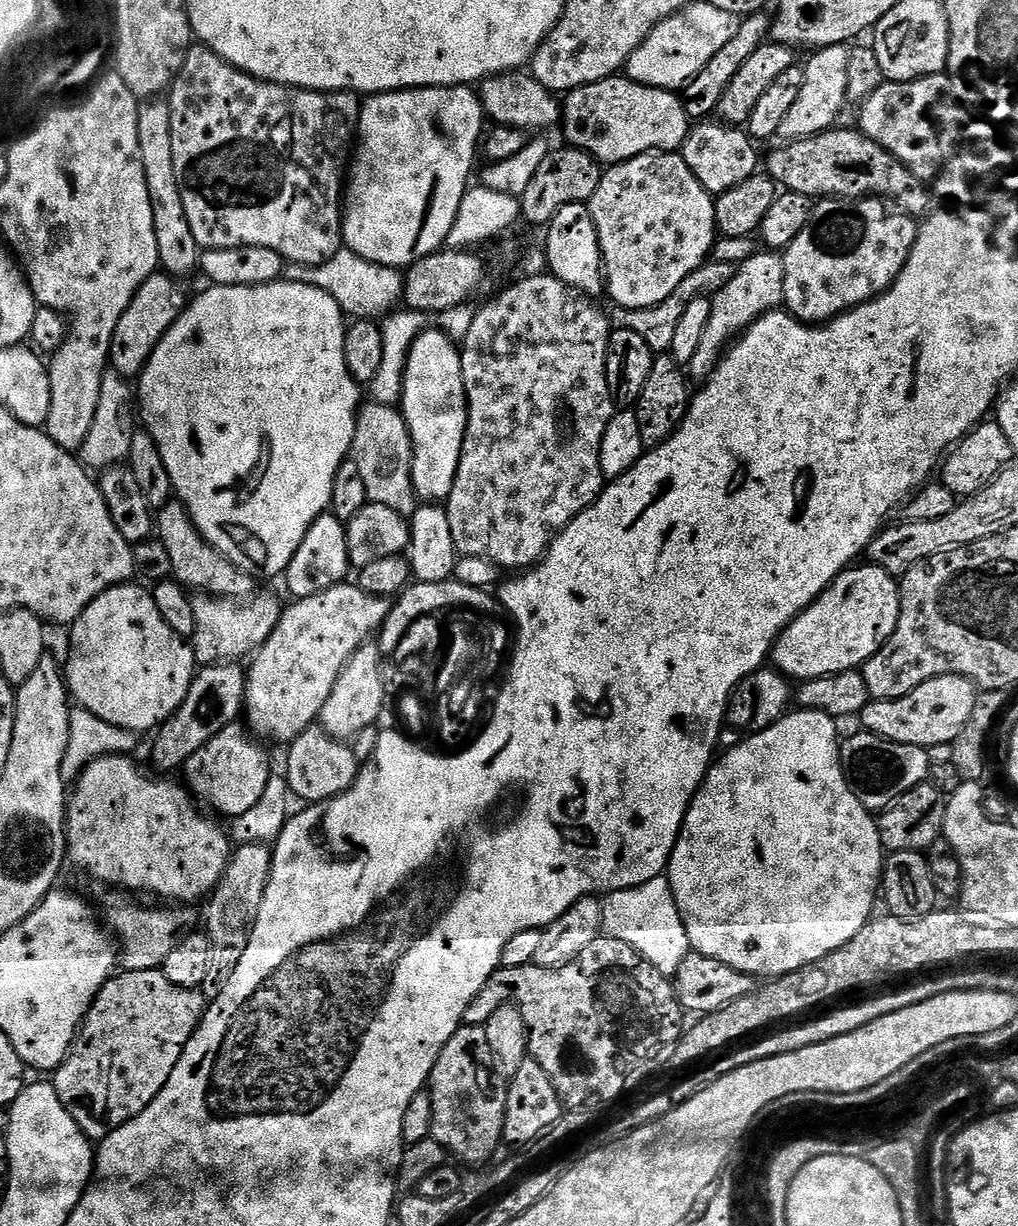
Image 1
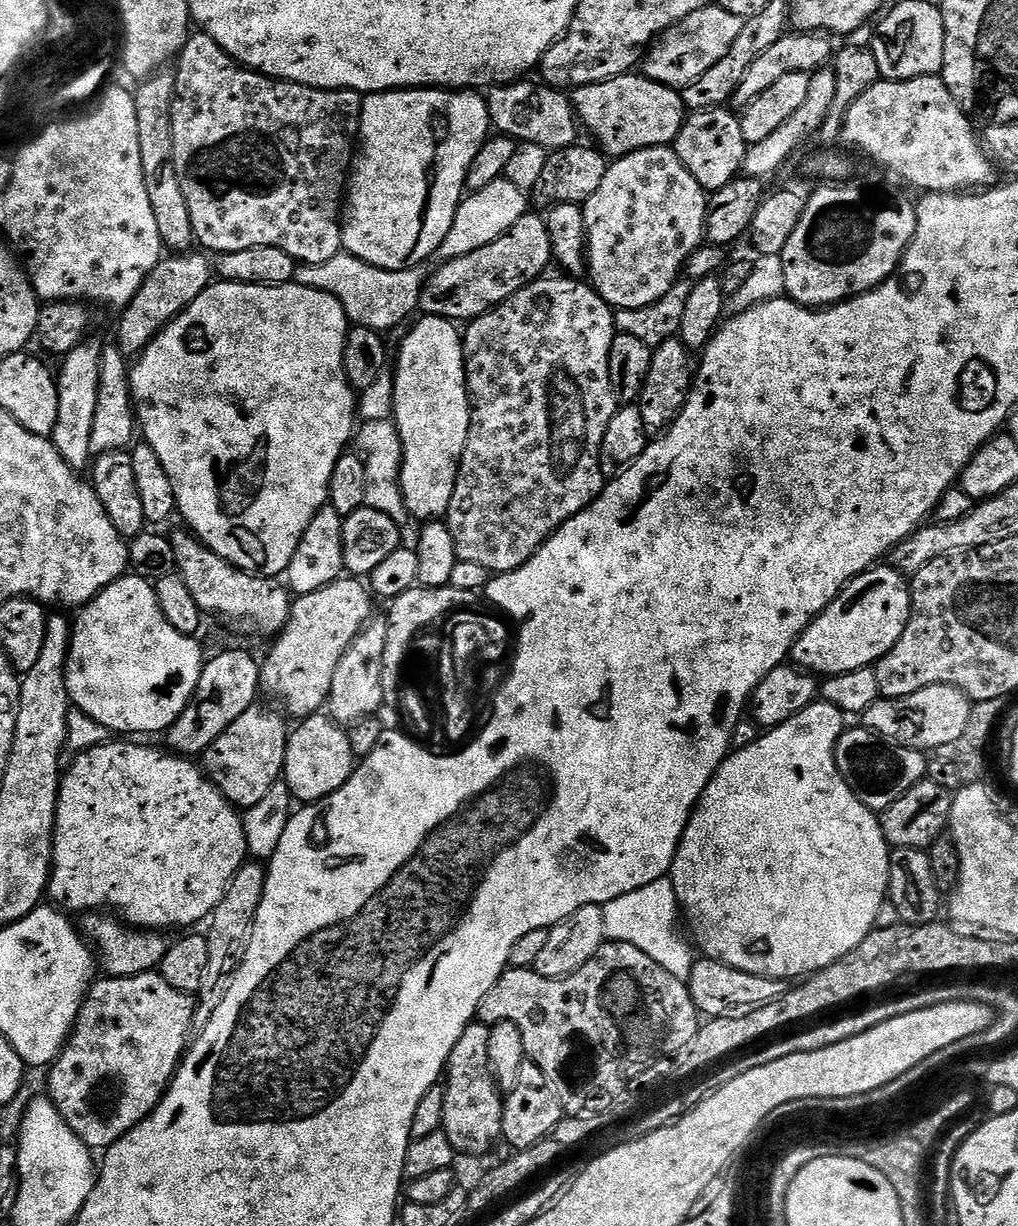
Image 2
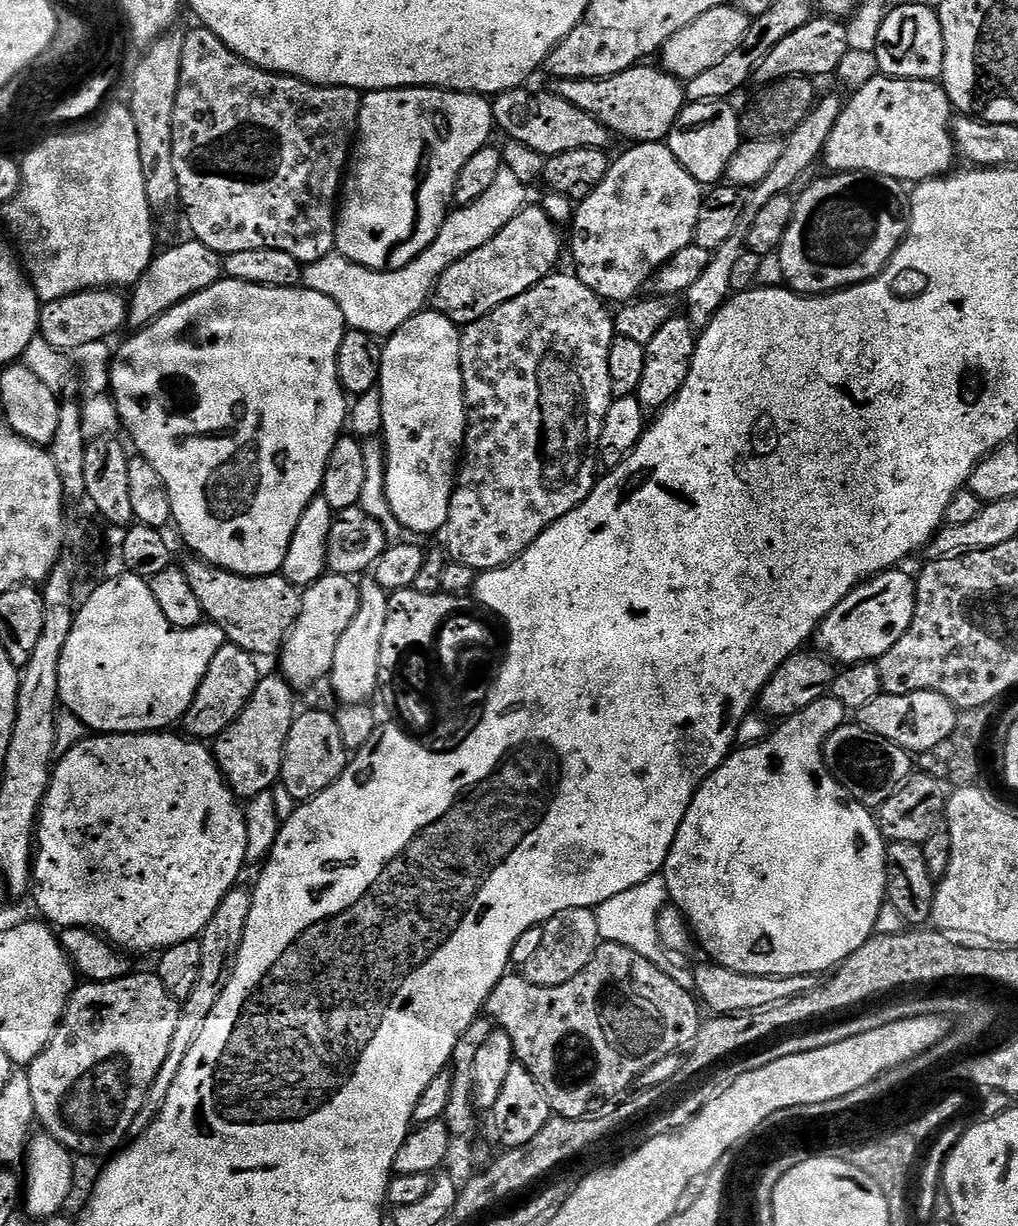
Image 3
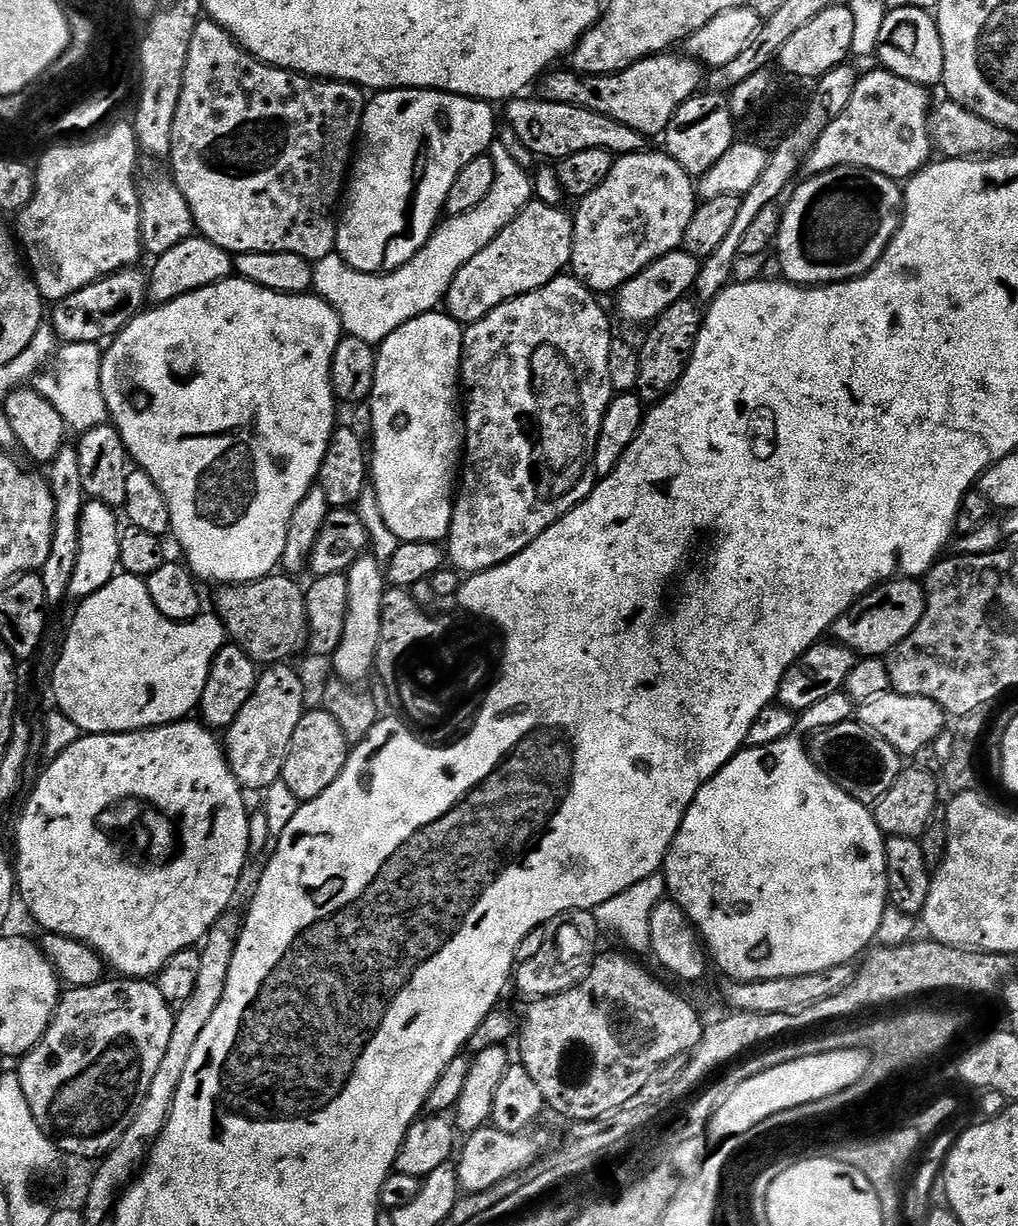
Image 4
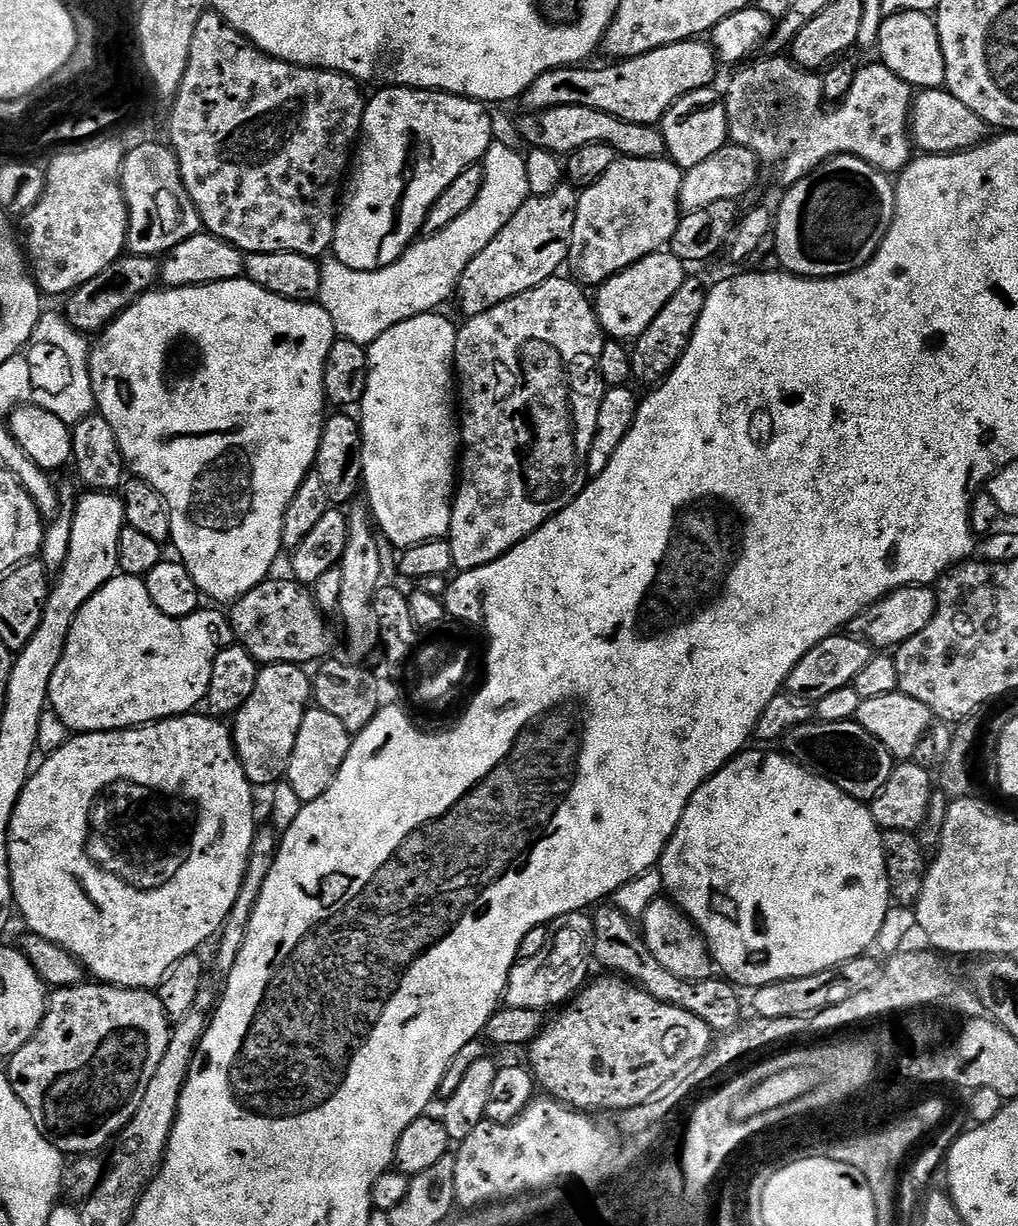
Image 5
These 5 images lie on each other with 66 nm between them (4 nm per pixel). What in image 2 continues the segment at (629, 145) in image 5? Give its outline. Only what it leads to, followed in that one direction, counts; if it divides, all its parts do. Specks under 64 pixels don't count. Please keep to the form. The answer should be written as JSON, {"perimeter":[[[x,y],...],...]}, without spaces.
{"perimeter":[[[524,78],[519,82],[495,85],[487,93],[486,99],[488,119],[497,133],[510,136],[517,142],[537,144],[547,150],[569,148],[571,144],[577,143],[576,109],[573,108],[571,99],[561,89],[543,82],[531,84],[528,78]]]}

